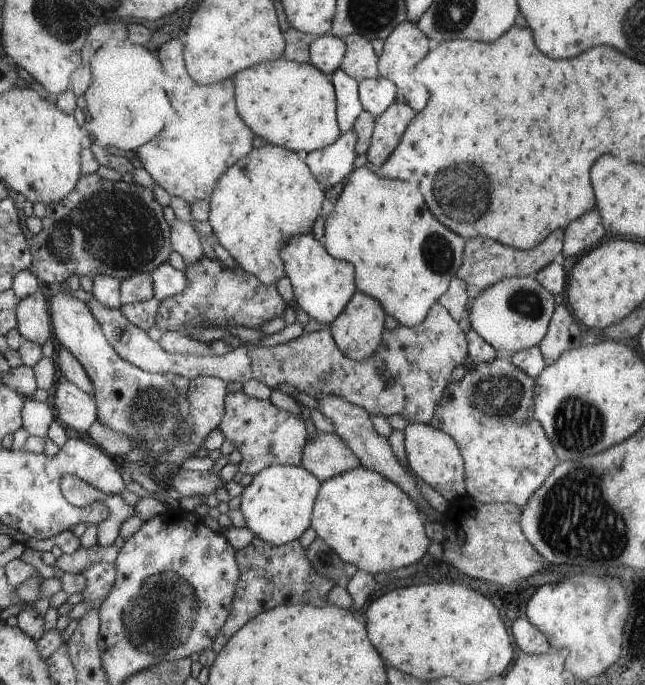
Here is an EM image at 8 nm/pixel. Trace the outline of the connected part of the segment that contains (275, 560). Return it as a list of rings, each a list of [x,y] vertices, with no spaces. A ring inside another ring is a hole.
[[[255,536],[250,545],[238,552],[237,560],[241,571],[240,582],[237,584],[232,612],[214,640],[212,649],[216,654],[229,642],[232,635],[240,631],[250,619],[260,615],[261,612],[272,610],[278,605],[298,603],[326,606],[329,592],[336,586],[331,578],[316,572],[308,560],[307,550],[300,545],[298,540],[274,546],[269,541],[263,541]]]

